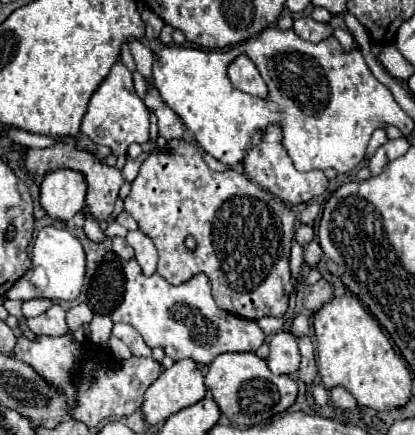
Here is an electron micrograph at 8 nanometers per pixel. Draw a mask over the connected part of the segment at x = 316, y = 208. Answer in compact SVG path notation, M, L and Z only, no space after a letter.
M312 202L307 205L304 211L301 213L300 221L302 224L313 225L315 220L319 217L321 207L318 203Z

